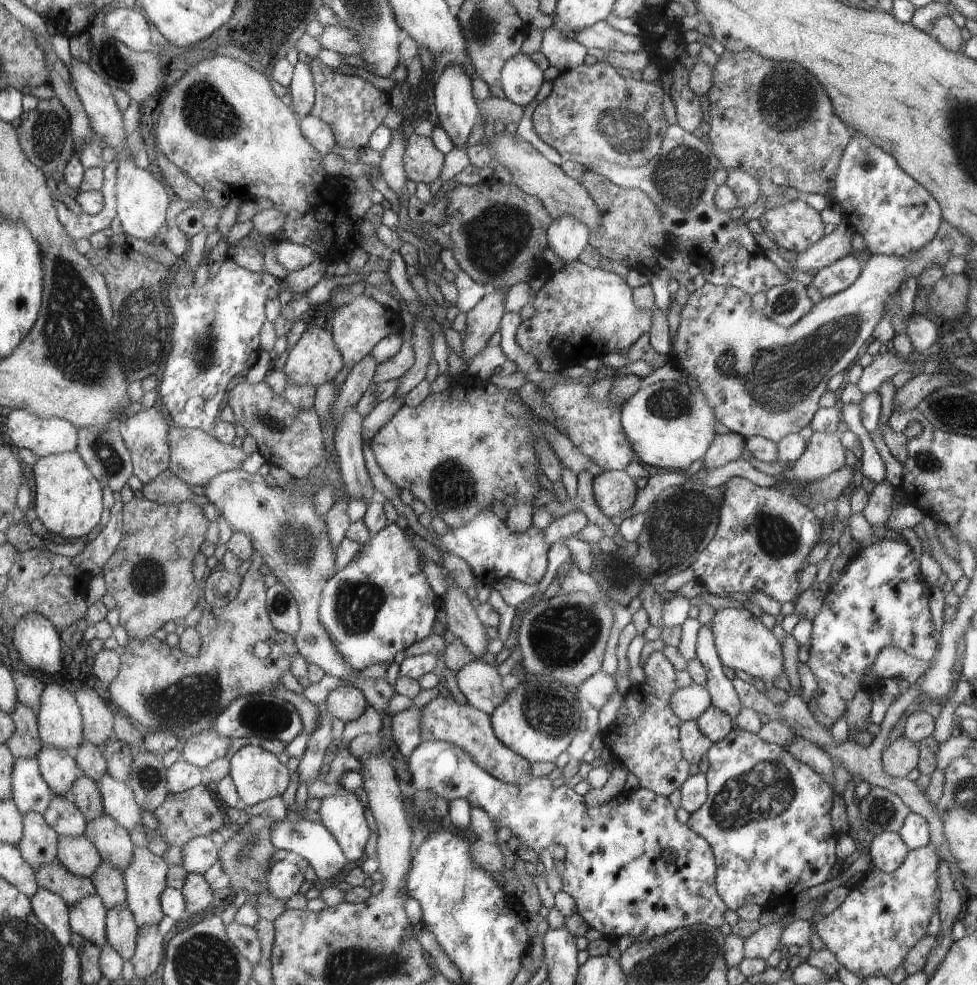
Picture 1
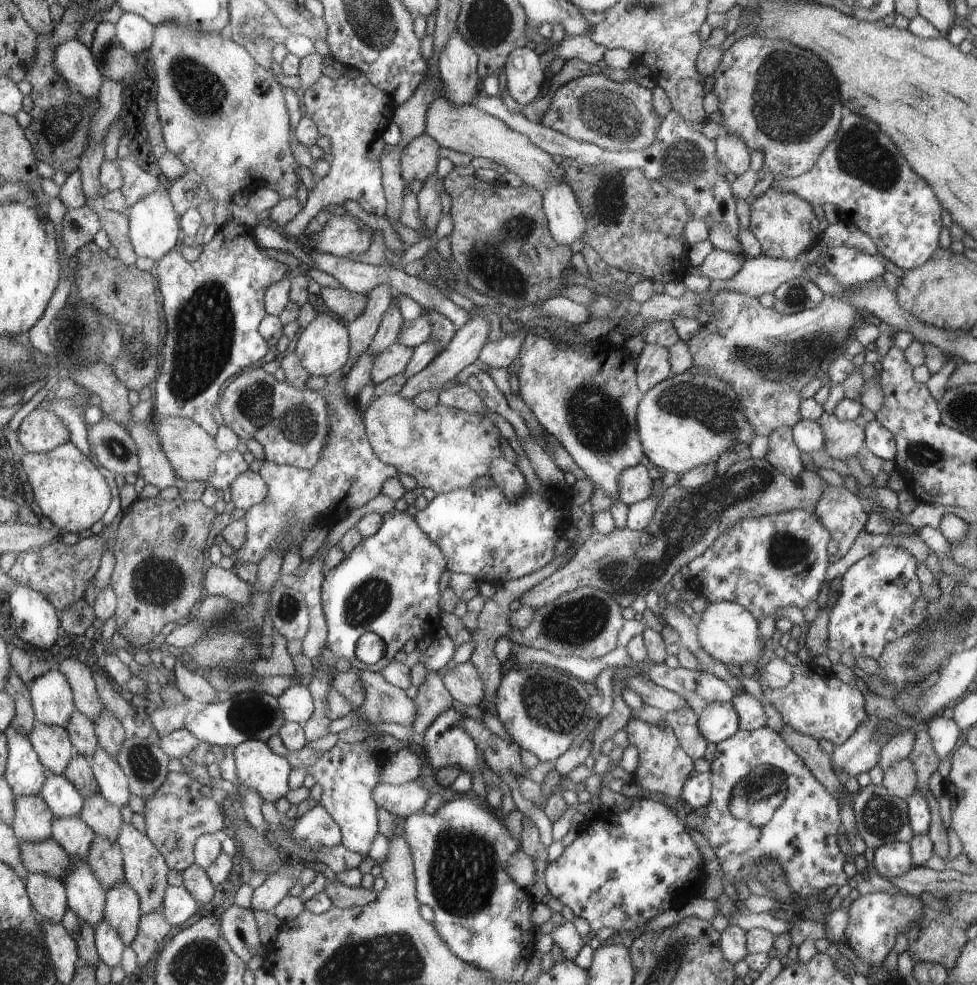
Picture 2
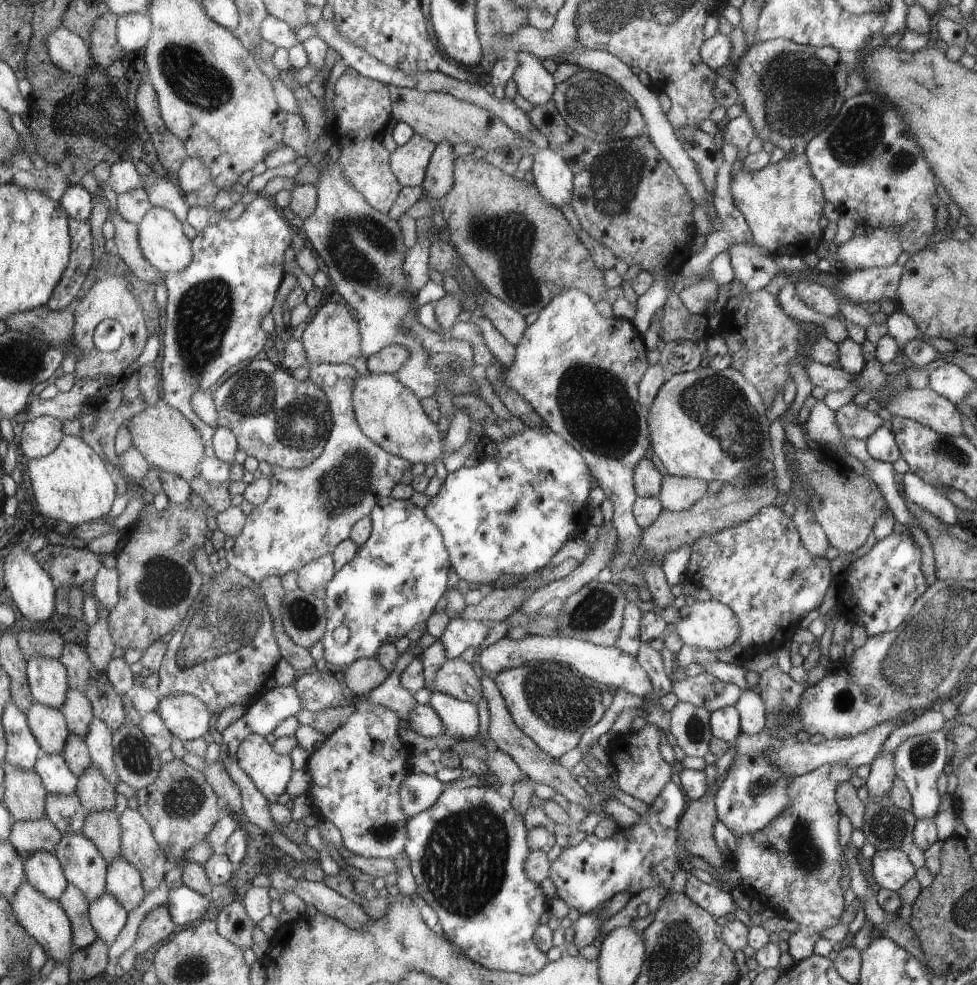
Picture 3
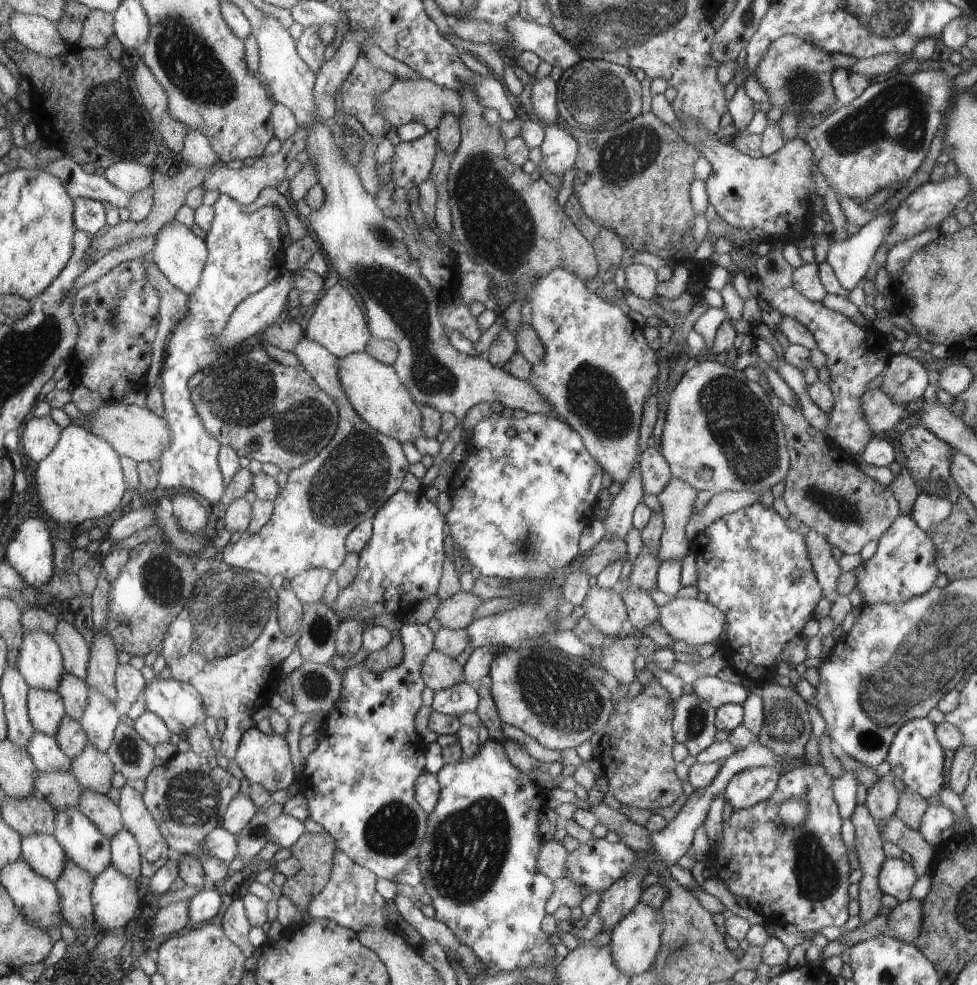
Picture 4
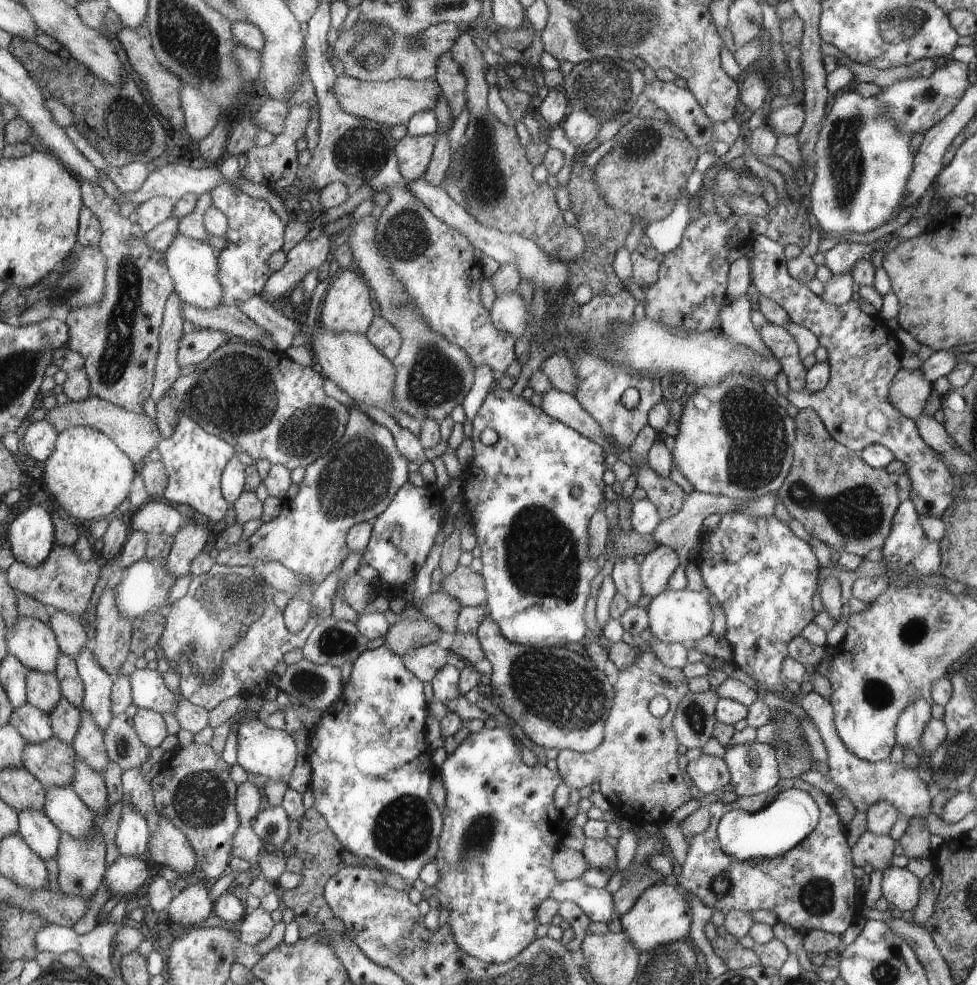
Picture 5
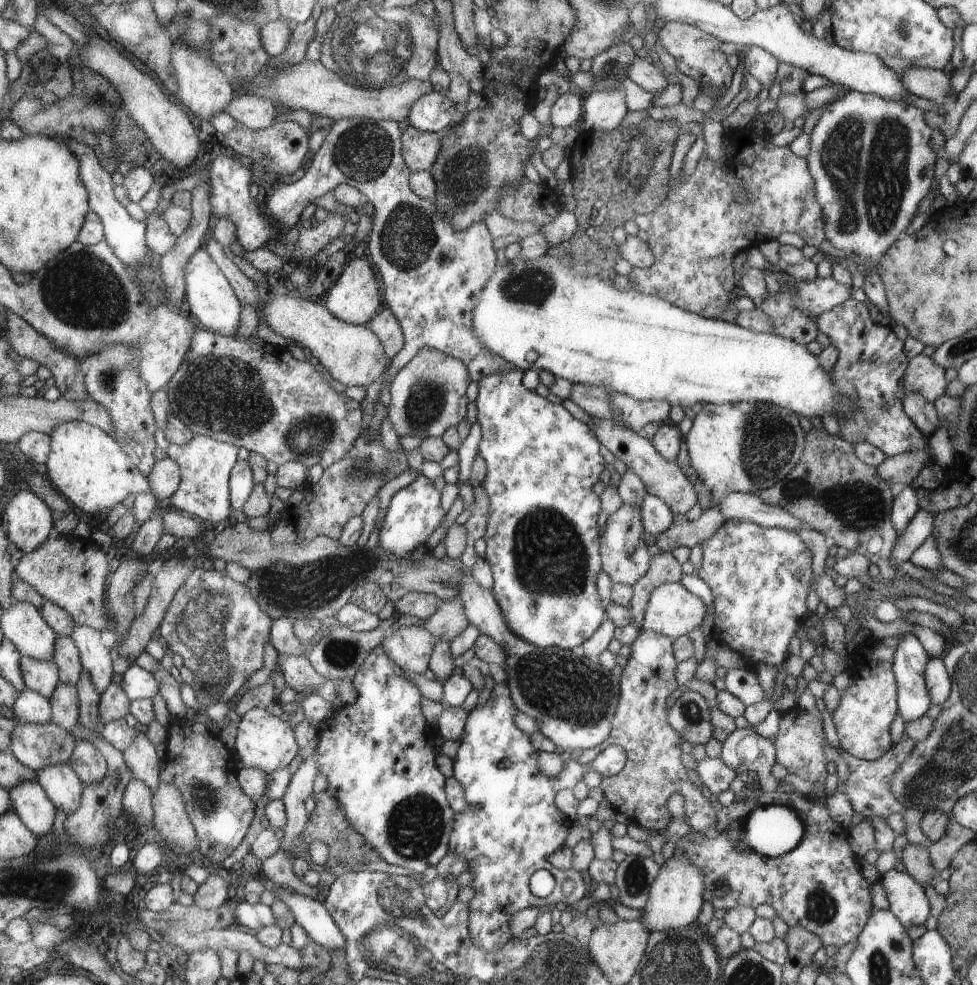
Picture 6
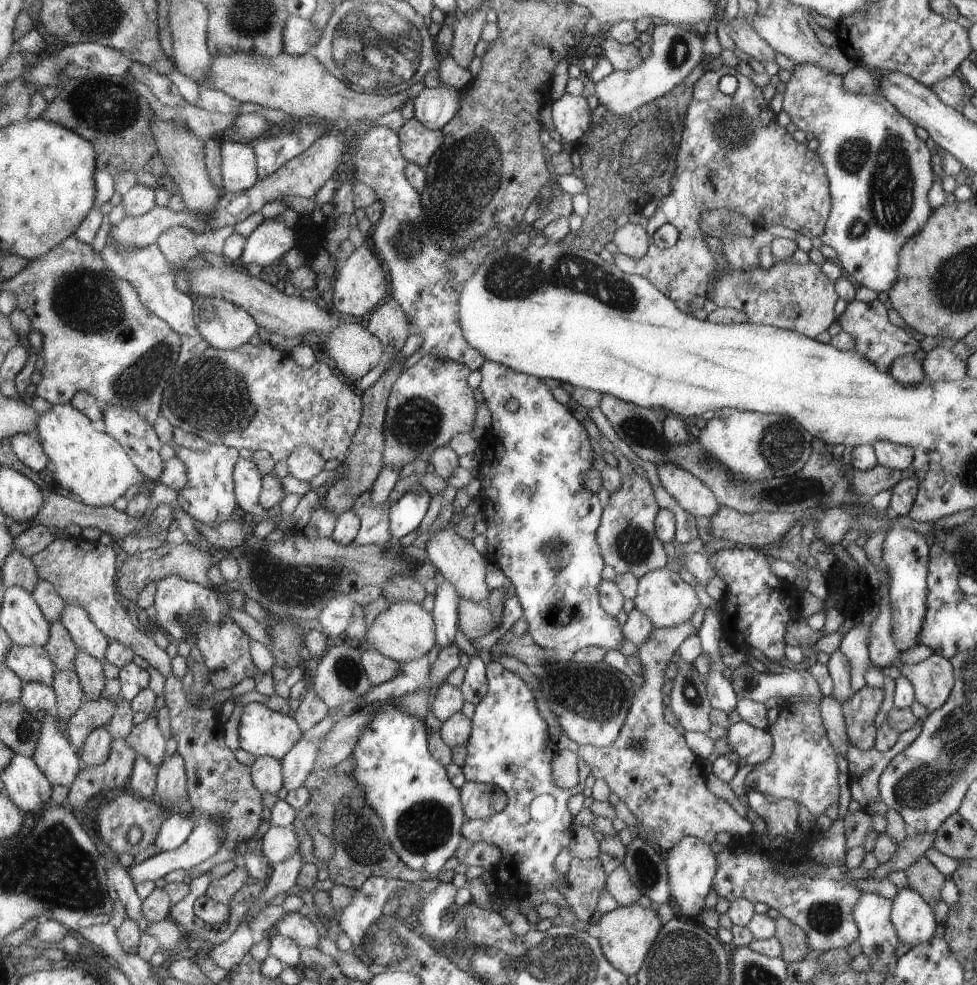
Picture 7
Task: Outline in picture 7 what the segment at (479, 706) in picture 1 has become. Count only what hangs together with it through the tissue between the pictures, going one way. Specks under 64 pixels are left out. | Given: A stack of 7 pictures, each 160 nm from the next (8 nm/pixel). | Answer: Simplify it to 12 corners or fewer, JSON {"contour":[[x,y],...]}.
{"contour":[[401,602],[367,631],[371,649],[396,662],[435,645],[435,620]]}

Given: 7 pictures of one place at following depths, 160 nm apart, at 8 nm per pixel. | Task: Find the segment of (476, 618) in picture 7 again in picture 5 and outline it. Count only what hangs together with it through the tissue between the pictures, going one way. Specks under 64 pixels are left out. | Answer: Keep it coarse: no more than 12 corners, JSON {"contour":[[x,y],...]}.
{"contour":[[404,619],[389,626],[384,644],[402,657],[438,642],[432,620]]}

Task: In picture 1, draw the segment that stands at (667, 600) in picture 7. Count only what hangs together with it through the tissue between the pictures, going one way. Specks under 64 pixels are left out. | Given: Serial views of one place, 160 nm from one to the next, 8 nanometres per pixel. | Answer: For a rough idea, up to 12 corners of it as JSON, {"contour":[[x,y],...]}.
{"contour":[[744,608],[710,621],[724,667],[774,686],[784,654]]}

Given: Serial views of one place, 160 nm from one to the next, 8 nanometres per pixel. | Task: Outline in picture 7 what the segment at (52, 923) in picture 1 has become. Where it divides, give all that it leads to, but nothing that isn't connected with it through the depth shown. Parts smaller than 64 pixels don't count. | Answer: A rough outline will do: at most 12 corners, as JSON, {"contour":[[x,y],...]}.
{"contour":[[14,755],[3,788],[26,814],[51,802],[52,786],[32,757]]}

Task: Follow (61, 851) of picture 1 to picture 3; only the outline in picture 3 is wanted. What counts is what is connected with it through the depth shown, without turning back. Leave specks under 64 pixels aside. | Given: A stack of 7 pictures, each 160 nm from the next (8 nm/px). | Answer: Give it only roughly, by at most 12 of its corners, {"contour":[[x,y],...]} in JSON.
{"contour":[[47,794],[62,834],[80,834],[87,811],[74,794]]}

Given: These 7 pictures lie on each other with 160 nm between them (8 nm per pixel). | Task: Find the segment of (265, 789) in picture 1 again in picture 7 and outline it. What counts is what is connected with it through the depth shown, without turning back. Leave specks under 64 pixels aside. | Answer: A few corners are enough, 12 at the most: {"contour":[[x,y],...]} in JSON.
{"contour":[[243,706],[242,750],[279,761],[301,739],[295,718]]}

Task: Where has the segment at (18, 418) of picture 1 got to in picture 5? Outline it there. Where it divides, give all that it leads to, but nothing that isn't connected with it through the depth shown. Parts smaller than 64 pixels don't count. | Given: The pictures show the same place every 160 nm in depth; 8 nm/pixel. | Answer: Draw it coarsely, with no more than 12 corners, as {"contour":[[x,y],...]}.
{"contour":[[48,420],[30,424],[22,438],[35,467],[54,453],[59,433]]}

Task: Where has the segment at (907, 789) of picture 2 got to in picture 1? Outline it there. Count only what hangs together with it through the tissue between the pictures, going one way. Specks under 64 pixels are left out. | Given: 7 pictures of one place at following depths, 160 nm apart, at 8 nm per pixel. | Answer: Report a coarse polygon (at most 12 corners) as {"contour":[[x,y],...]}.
{"contour":[[904,735],[882,752],[883,770],[908,779],[917,769],[919,748]]}

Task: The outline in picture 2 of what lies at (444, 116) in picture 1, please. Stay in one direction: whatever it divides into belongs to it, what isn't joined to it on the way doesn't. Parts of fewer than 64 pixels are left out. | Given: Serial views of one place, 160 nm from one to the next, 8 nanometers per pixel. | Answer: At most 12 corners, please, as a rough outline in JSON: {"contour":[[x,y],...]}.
{"contour":[[458,30],[437,68],[456,106],[472,105],[483,83],[478,54]]}

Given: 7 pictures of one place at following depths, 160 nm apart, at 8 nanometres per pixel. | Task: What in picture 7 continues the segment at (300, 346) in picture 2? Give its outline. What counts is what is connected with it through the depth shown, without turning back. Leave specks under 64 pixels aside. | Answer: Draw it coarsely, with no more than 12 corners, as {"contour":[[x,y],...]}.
{"contour":[[366,242],[332,280],[331,309],[364,316],[386,296]]}

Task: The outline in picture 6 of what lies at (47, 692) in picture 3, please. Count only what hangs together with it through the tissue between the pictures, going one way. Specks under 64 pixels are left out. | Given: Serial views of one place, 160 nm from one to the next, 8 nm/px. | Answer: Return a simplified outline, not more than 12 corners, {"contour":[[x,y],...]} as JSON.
{"contour":[[14,600],[2,629],[22,657],[52,661],[57,634]]}

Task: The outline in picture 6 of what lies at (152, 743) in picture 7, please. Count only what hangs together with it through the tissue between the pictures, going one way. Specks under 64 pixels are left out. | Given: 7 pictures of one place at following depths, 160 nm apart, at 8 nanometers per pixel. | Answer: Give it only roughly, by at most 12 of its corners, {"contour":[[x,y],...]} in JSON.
{"contour":[[140,729],[123,752],[133,778],[154,794],[162,760]]}

